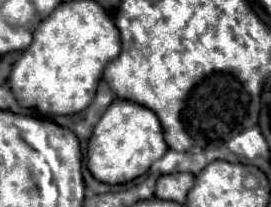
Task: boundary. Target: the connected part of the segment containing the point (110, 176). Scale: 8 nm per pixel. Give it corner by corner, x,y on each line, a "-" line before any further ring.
115,100
95,124
87,150
87,168
99,182
123,184
145,174
165,152
167,144
163,140
163,128
157,114
135,102

